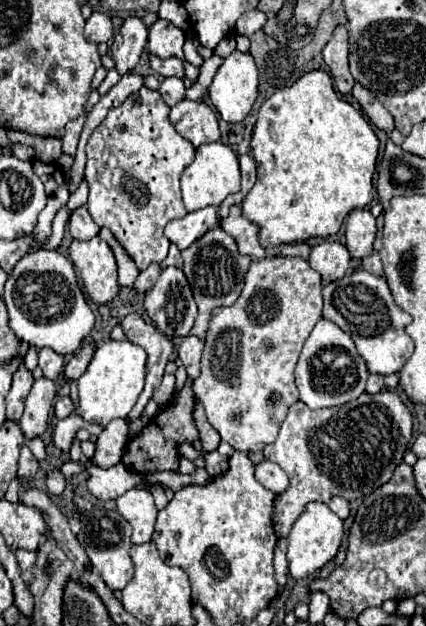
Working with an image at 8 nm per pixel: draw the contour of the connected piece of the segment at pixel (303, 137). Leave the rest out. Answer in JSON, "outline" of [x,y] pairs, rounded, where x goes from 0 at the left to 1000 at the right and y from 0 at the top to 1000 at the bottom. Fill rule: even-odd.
{"outline":[[[728,113],[690,136],[653,142],[606,177],[592,212],[606,289],[568,324],[568,340],[610,363],[610,391],[634,398],[662,388],[784,375],[826,334],[873,324],[873,280],[883,270],[887,235],[892,225],[869,196],[840,174],[789,152],[770,117]]]}

